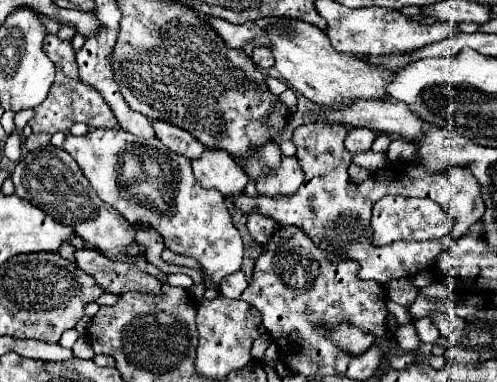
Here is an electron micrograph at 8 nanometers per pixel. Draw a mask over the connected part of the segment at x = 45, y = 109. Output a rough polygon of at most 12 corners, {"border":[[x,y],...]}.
{"border":[[43,42],[57,76],[33,108],[35,134],[69,130],[75,122],[117,128],[113,110],[81,82],[71,42]]}

